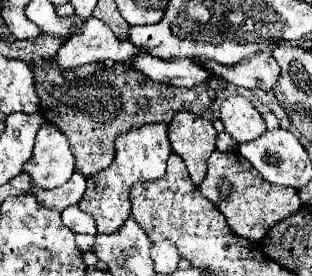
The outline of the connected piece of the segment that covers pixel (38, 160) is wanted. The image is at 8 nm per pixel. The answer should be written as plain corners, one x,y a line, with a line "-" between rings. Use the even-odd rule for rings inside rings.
46,122
38,130
36,146
34,146
34,152
32,152
30,162
24,166
24,172
32,176
32,182
38,188
58,188
62,182
68,182
70,180
70,176
74,174
74,156
70,152
70,144
68,144
66,136
56,126
50,126

